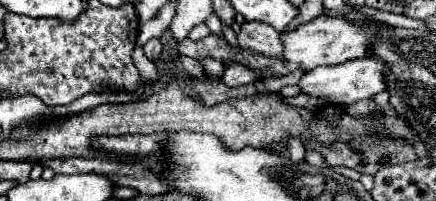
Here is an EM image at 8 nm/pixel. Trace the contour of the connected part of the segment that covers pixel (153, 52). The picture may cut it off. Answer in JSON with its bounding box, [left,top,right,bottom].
[143,38,163,60]

